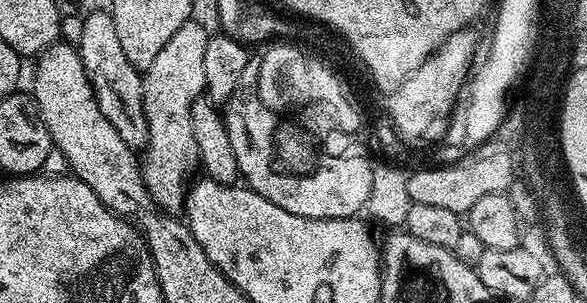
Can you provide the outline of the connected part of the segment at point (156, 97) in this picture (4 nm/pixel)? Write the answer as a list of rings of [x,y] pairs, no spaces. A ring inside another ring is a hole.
[[[187,20],[182,30],[162,46],[158,58],[154,58],[143,73],[148,143],[142,149],[140,172],[153,204],[169,214],[183,209],[193,179],[192,171],[200,168],[198,146],[194,143],[194,130],[190,126],[190,108],[206,92],[205,55],[209,35],[194,20]]]

